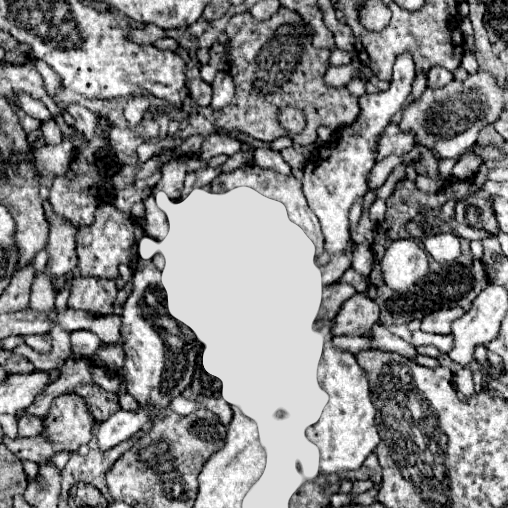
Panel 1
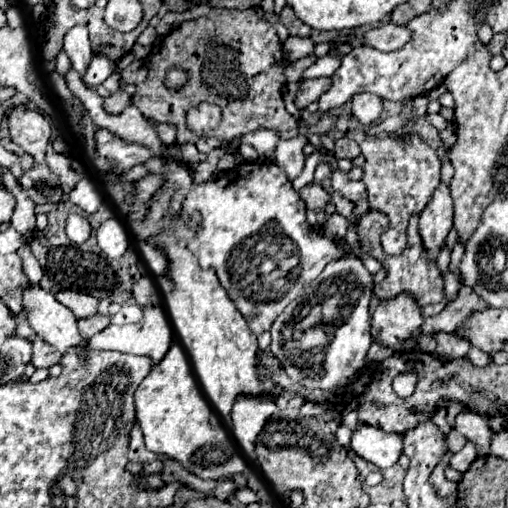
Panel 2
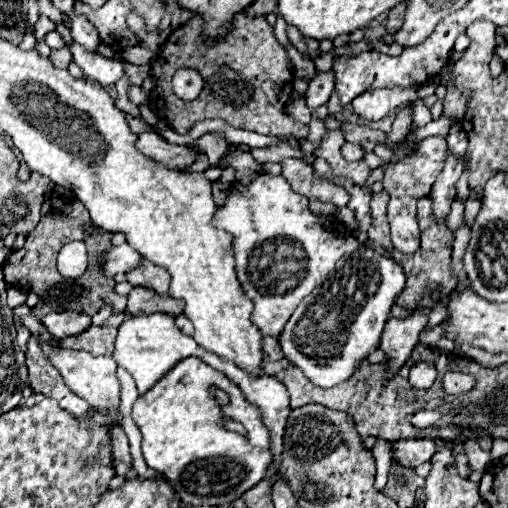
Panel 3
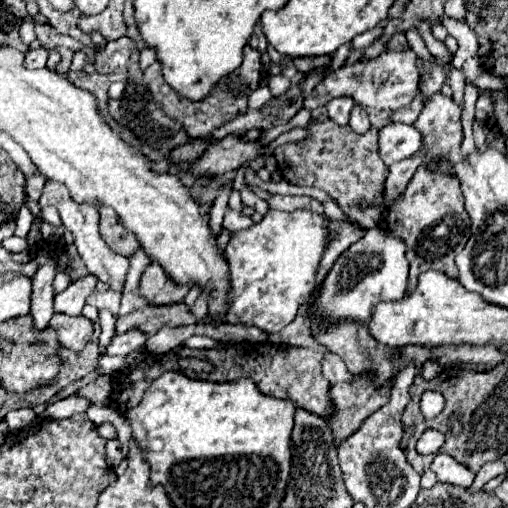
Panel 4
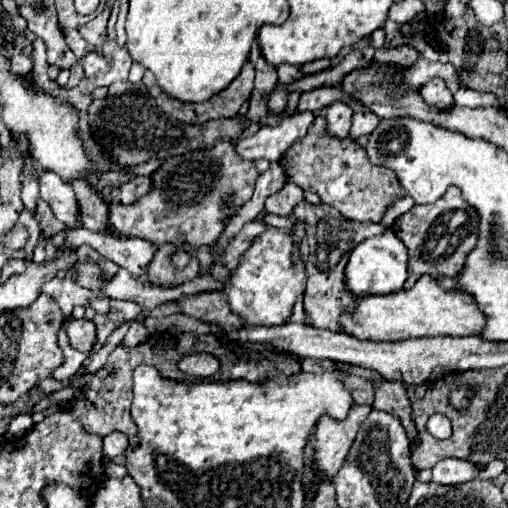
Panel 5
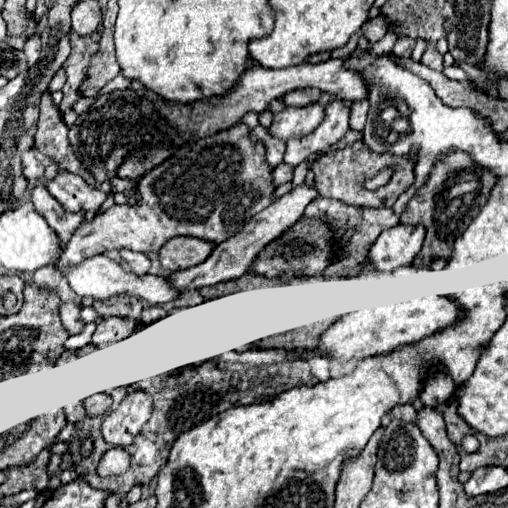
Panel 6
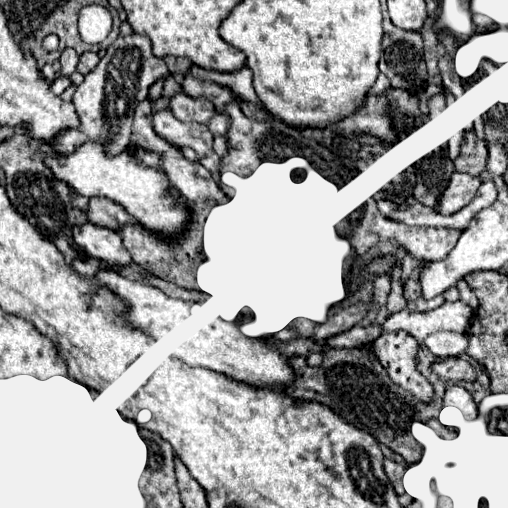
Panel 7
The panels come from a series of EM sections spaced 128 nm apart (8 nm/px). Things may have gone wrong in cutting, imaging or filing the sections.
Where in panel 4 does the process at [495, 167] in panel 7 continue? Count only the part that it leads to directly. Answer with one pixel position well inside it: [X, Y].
[82, 219]

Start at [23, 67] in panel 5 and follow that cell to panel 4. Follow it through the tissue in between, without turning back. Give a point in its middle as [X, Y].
[36, 59]

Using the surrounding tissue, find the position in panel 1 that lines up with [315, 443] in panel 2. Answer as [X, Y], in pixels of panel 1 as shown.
[166, 439]

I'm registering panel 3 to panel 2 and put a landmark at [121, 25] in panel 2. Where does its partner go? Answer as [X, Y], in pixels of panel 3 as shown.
[135, 26]

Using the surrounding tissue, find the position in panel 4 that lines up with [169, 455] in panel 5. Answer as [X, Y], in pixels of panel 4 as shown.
[169, 455]

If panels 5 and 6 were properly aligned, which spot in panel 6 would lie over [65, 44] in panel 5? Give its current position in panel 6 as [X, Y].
[62, 57]

